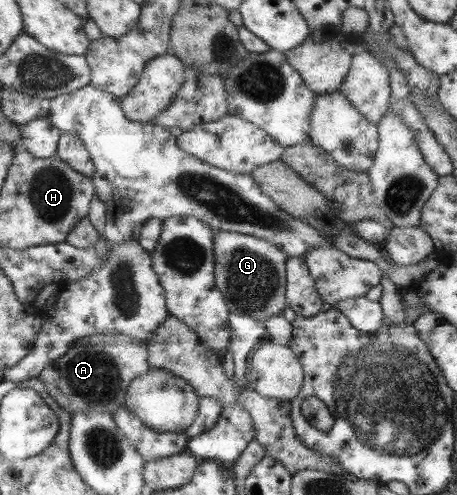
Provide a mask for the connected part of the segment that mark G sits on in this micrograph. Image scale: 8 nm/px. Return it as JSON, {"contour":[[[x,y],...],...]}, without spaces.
{"contour":[[[213,230],[214,279],[231,313],[245,315],[265,322],[271,316],[282,314],[286,304],[286,257],[264,238]]]}

